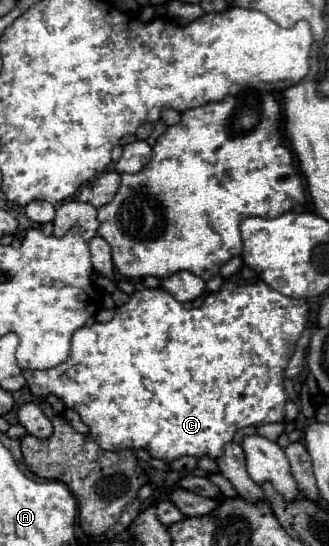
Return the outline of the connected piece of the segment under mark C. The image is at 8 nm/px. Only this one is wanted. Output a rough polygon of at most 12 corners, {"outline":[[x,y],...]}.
{"outline":[[135,292],[25,372],[103,450],[283,422],[307,300]]}

